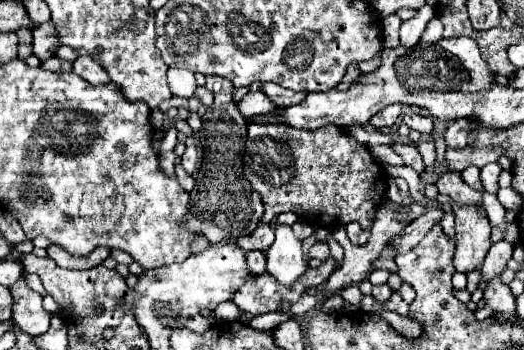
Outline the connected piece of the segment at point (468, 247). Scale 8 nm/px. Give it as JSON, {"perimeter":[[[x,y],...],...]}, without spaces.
{"perimeter":[[[453,201],[449,205],[455,213],[457,231],[457,249],[453,265],[461,273],[469,273],[483,265],[483,259],[491,247],[491,225],[481,205],[453,205]]]}

